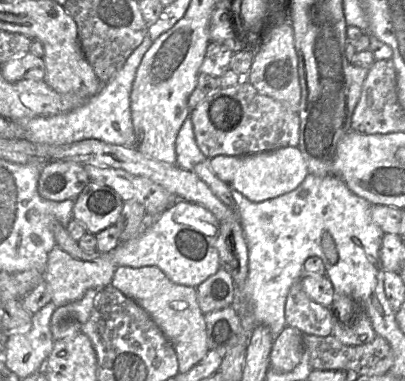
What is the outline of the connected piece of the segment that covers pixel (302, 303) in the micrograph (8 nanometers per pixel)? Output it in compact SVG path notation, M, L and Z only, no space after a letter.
M301 278L291 286L285 304L286 326L303 334L326 337L332 334L330 309L312 301L304 292Z

